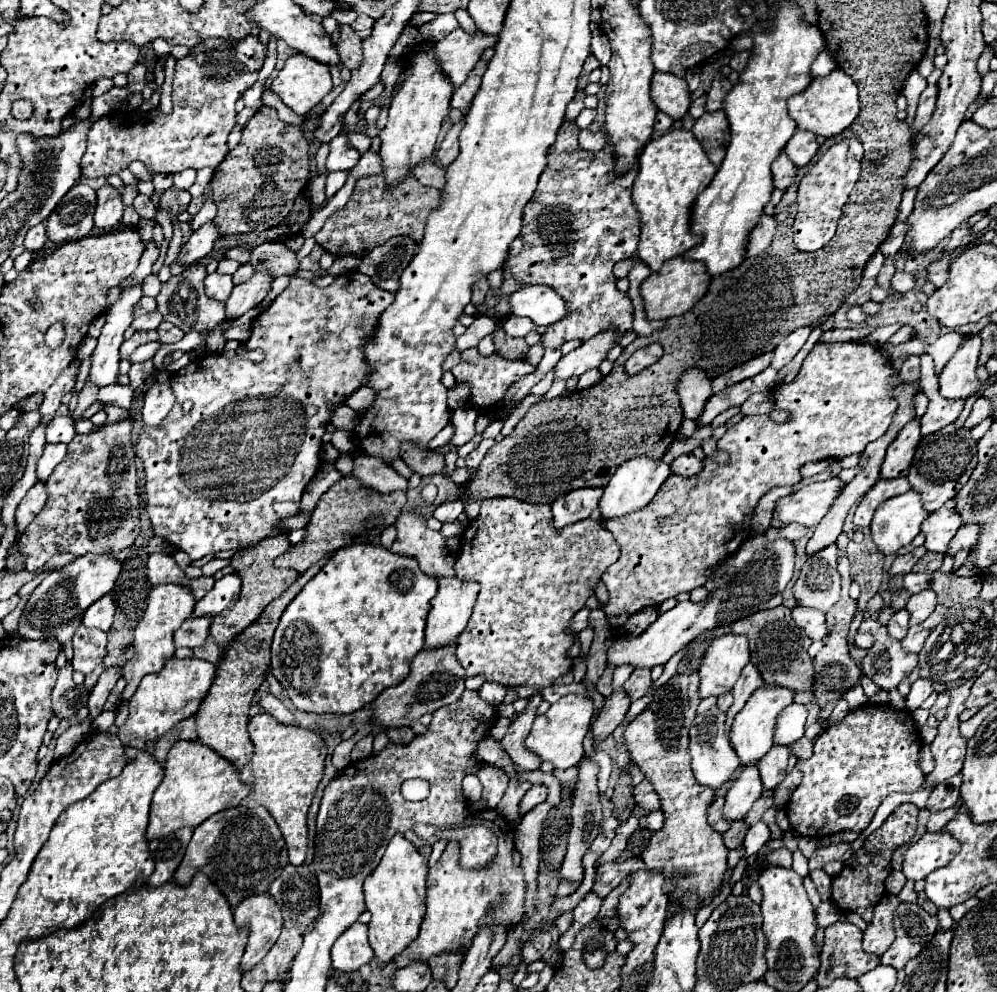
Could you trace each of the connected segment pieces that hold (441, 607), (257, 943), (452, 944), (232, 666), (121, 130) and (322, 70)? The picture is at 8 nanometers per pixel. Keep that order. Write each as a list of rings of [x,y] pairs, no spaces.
[[[450,577],[450,579],[440,579],[438,581],[438,593],[432,599],[432,611],[430,611],[428,623],[426,623],[426,643],[424,643],[426,651],[450,645],[454,639],[460,637],[460,633],[464,631],[464,627],[468,625],[468,619],[472,615],[478,591],[480,591],[478,583],[460,581],[458,577]]]
[[[268,893],[252,895],[234,907],[234,923],[240,929],[248,929],[246,951],[240,961],[242,971],[252,971],[254,965],[270,951],[282,929],[280,911]]]
[[[498,835],[498,859],[486,869],[478,871],[462,871],[458,867],[458,843],[450,841],[438,859],[438,863],[428,873],[426,883],[426,915],[420,925],[418,937],[394,957],[394,965],[398,969],[408,967],[414,961],[428,963],[432,955],[440,953],[466,953],[470,949],[472,937],[482,929],[480,921],[486,913],[490,913],[490,903],[500,903],[500,909],[494,909],[494,921],[498,925],[514,927],[522,919],[522,903],[524,903],[524,883],[522,871],[512,861],[514,839],[512,835]]]
[[[332,553],[322,557],[318,563],[314,563],[308,571],[304,571],[280,597],[276,597],[264,609],[264,613],[250,627],[246,627],[230,643],[230,647],[224,651],[224,659],[222,659],[220,667],[216,669],[214,687],[210,687],[210,695],[206,695],[206,699],[202,701],[202,707],[198,709],[198,715],[196,715],[198,741],[204,743],[206,747],[210,747],[212,751],[216,751],[230,765],[234,765],[238,771],[242,771],[242,767],[246,767],[254,755],[254,745],[252,745],[248,731],[246,731],[246,725],[250,719],[248,709],[254,701],[258,687],[266,679],[266,673],[270,671],[270,645],[272,645],[272,635],[276,631],[280,615],[284,613],[288,603],[302,591],[302,587],[310,581],[310,577],[314,577],[326,565],[326,561],[330,557],[332,557]]]
[[[248,35],[240,41],[226,41],[226,39],[204,39],[196,47],[190,49],[190,53],[176,61],[174,69],[174,81],[172,81],[172,113],[164,115],[160,109],[154,117],[142,115],[140,107],[130,111],[130,117],[122,119],[122,123],[116,123],[116,115],[104,115],[98,121],[94,121],[90,133],[88,133],[88,149],[82,157],[82,177],[86,179],[98,179],[98,177],[110,177],[118,175],[124,167],[128,167],[132,161],[142,161],[146,169],[156,173],[180,173],[184,169],[216,169],[222,159],[228,153],[226,141],[230,131],[236,125],[236,111],[234,105],[242,97],[242,93],[252,87],[258,79],[258,71],[264,63],[264,47],[260,45],[256,35]]]
[[[294,53],[270,87],[294,113],[306,115],[332,89],[330,67],[304,53]]]

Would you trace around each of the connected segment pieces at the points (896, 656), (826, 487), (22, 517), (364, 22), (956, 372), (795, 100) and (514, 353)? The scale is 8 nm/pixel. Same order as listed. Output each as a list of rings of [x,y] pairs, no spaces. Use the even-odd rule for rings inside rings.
[[[864,619],[858,633],[870,633],[874,637],[872,647],[866,649],[866,657],[862,659],[862,673],[870,677],[878,689],[890,691],[898,687],[918,665],[918,655],[902,651],[900,641],[890,637],[878,621]]]
[[[832,477],[822,483],[804,485],[800,491],[780,497],[774,507],[774,517],[784,525],[800,523],[804,527],[814,527],[826,515],[832,501],[842,491],[838,477]]]
[[[38,481],[26,493],[26,497],[20,501],[20,505],[16,509],[16,527],[18,527],[18,533],[22,533],[34,521],[34,517],[40,513],[44,503],[46,503],[46,489],[44,489],[44,483]]]
[[[360,15],[350,27],[354,27],[354,33],[356,33],[360,39],[366,39],[366,37],[370,35],[372,27],[374,27],[374,21],[372,21],[370,17],[366,17],[366,15]]]
[[[974,333],[964,337],[966,339],[938,377],[940,395],[946,399],[966,399],[980,387],[980,379],[976,377],[980,339]]]
[[[834,69],[826,77],[814,77],[814,81],[806,91],[792,95],[788,99],[788,113],[796,121],[798,129],[812,131],[822,137],[834,137],[842,133],[858,117],[858,111],[860,111],[860,101],[856,83],[850,79],[850,75],[842,73],[840,69]]]
[[[498,327],[492,333],[492,339],[494,339],[494,345],[496,345],[496,353],[502,355],[504,359],[524,359],[524,355],[528,353],[526,341],[506,335],[506,331],[502,327]]]

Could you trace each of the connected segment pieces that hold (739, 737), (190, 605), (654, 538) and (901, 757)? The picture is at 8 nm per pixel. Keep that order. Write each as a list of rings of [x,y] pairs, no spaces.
[[[762,687],[758,691],[754,691],[752,697],[746,701],[746,705],[736,715],[736,719],[730,727],[730,741],[732,741],[736,755],[740,757],[742,765],[756,763],[758,759],[762,759],[762,755],[766,755],[766,751],[770,751],[770,747],[774,745],[772,735],[774,735],[776,717],[784,707],[788,707],[792,703],[792,695],[794,693],[784,687],[768,687],[768,689]]]
[[[158,585],[150,591],[148,597],[148,607],[144,611],[142,621],[138,623],[138,627],[134,629],[134,657],[130,661],[126,661],[124,665],[124,679],[126,679],[126,689],[122,693],[124,699],[130,699],[136,691],[136,685],[140,683],[140,679],[148,673],[158,673],[164,663],[174,657],[174,643],[172,643],[172,635],[174,631],[180,627],[180,623],[184,623],[192,611],[194,611],[194,597],[190,595],[190,591],[186,587],[178,587],[178,585]]]
[[[818,343],[804,359],[796,379],[772,391],[776,409],[788,411],[790,415],[784,423],[776,423],[770,415],[742,417],[742,421],[728,429],[718,441],[718,447],[730,453],[730,463],[718,465],[712,463],[712,459],[706,459],[702,473],[696,477],[682,479],[678,475],[672,475],[666,479],[664,487],[646,509],[622,519],[610,519],[610,523],[604,525],[606,529],[610,529],[622,551],[620,559],[602,575],[602,581],[610,593],[610,601],[604,607],[610,625],[618,629],[632,613],[648,605],[662,603],[678,595],[680,591],[692,591],[704,585],[704,571],[728,559],[748,537],[750,519],[758,499],[774,487],[798,483],[802,479],[800,467],[806,461],[862,453],[870,441],[882,437],[898,407],[890,393],[892,387],[896,387],[898,383],[900,381],[896,377],[896,371],[888,363],[888,359],[878,353],[876,347],[866,343]]]
[[[874,703],[850,711],[838,725],[824,729],[814,741],[814,755],[810,759],[798,759],[796,763],[796,769],[802,771],[802,781],[788,801],[792,829],[804,837],[864,831],[878,805],[890,793],[912,793],[922,787],[924,773],[918,767],[920,747],[918,727],[908,711]]]

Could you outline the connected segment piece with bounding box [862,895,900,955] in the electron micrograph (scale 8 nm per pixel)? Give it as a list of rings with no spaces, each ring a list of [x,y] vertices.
[[[888,895],[874,907],[874,917],[868,923],[863,933],[862,946],[868,953],[882,955],[894,941],[894,927],[892,927],[892,913],[898,907],[900,899],[896,895]]]

